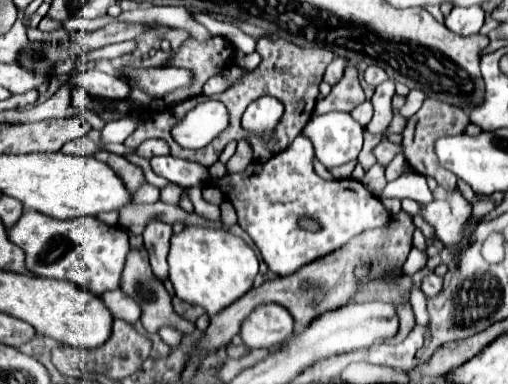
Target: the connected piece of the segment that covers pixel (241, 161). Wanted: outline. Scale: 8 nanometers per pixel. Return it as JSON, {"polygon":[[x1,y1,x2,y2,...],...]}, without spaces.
{"polygon":[[239,141,235,155,227,163,227,173,241,173,241,169,247,167,251,163,251,159,253,159,253,151,251,151,249,143,247,141]]}

